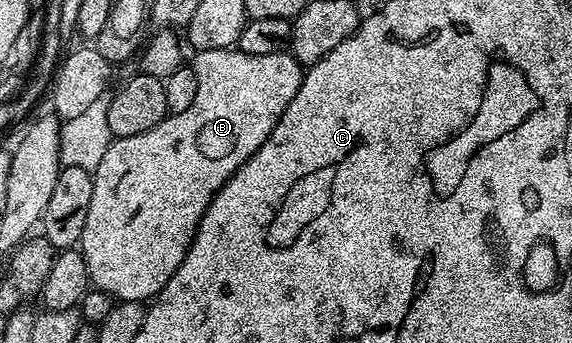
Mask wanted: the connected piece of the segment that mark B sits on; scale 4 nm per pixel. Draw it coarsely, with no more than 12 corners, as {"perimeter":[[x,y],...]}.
{"perimeter":[[198,50],[199,92],[92,171],[79,243],[115,300],[156,298],[271,136],[292,53]]}

